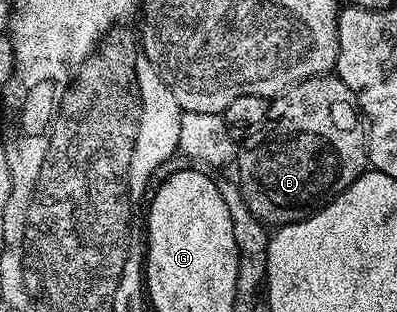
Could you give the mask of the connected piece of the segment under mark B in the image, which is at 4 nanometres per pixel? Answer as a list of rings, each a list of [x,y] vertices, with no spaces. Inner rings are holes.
[[[336,74],[304,79],[276,96],[269,104],[265,126],[246,135],[235,155],[236,178],[251,213],[265,225],[298,223],[313,215],[350,187],[367,170],[367,127],[355,93]]]

